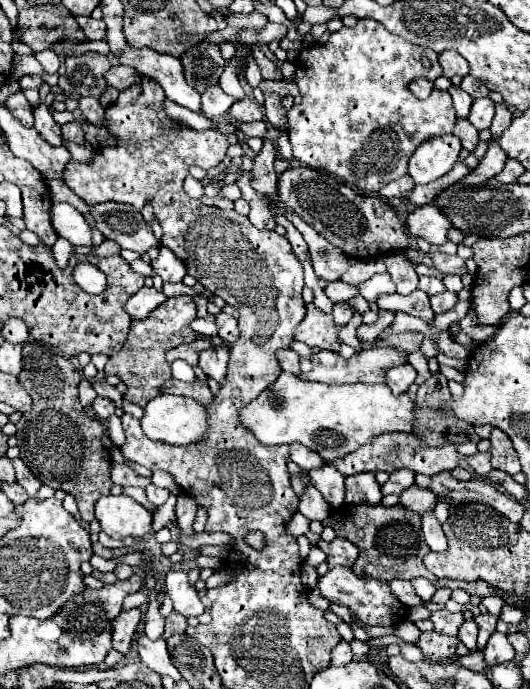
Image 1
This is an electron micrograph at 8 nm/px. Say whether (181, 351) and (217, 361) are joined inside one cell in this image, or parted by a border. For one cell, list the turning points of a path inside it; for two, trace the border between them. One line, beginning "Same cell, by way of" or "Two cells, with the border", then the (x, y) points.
Two cells, with the border (198, 364), (200, 353), (203, 350), (206, 350), (207, 348), (210, 348), (212, 346)

